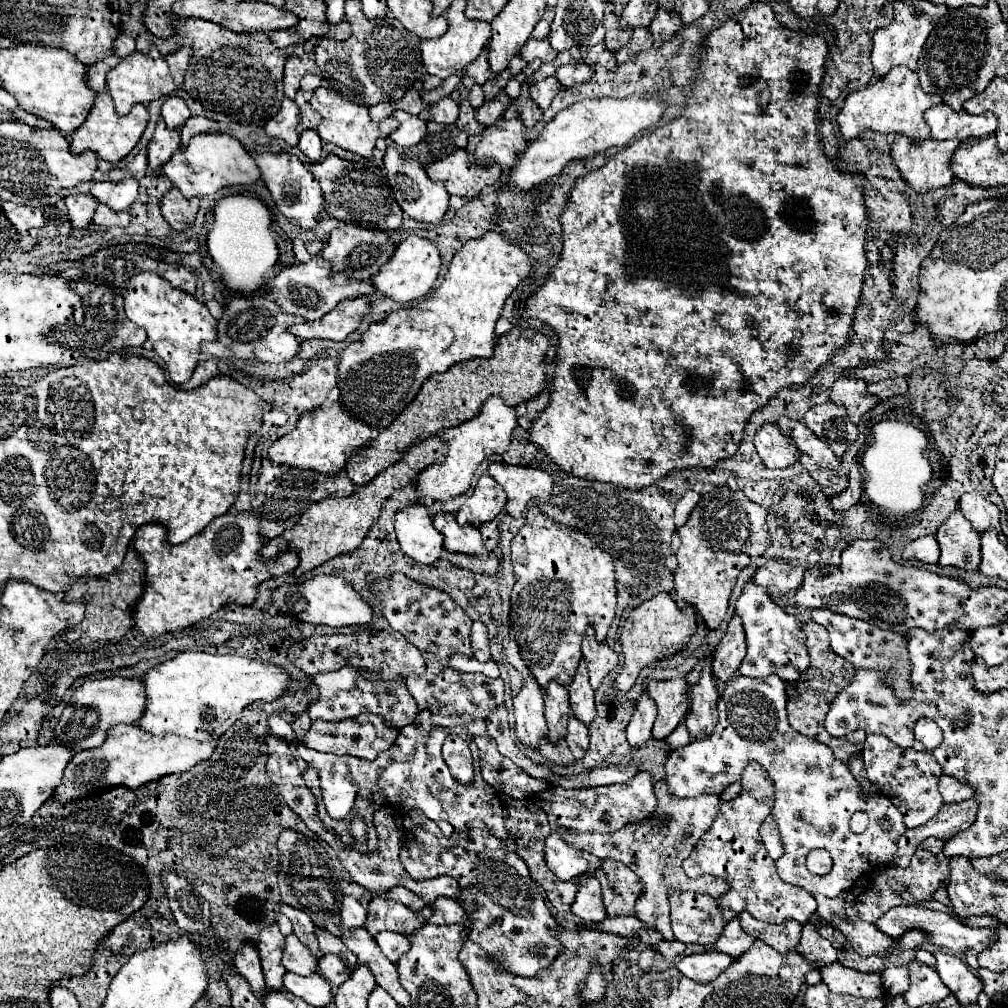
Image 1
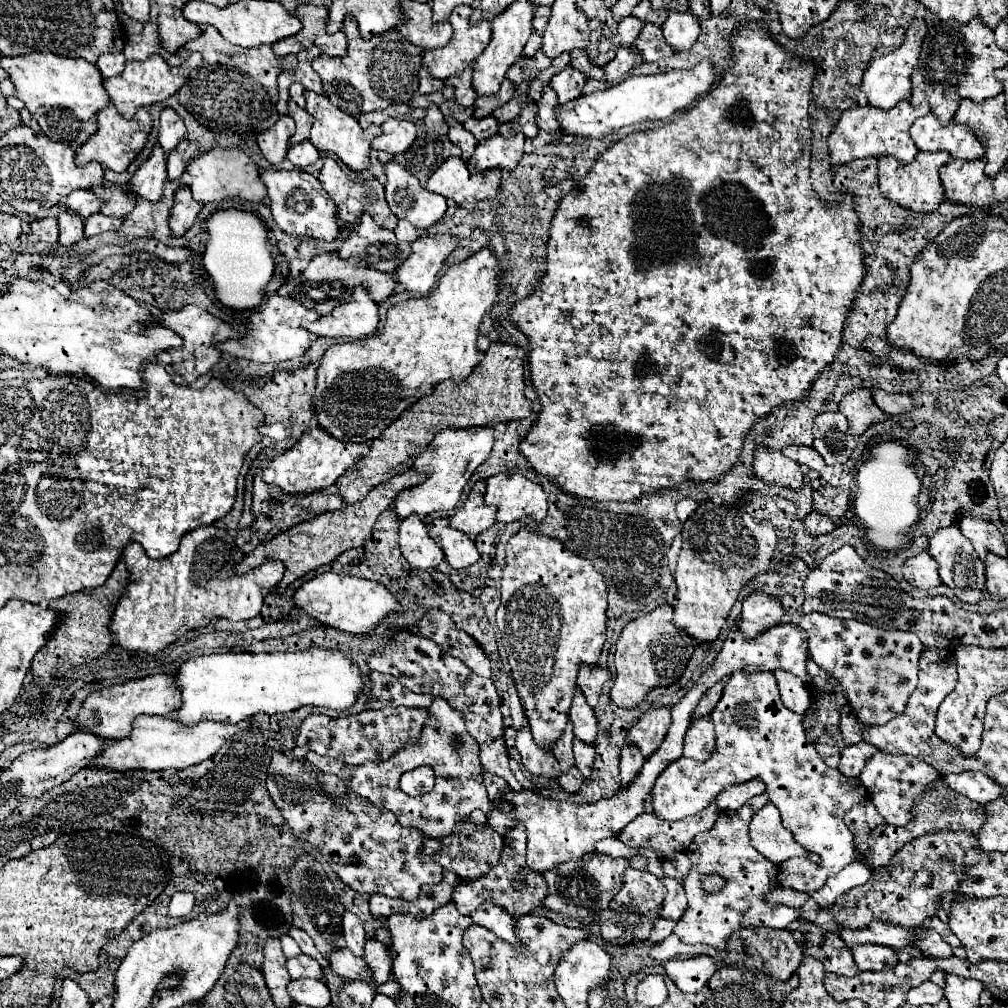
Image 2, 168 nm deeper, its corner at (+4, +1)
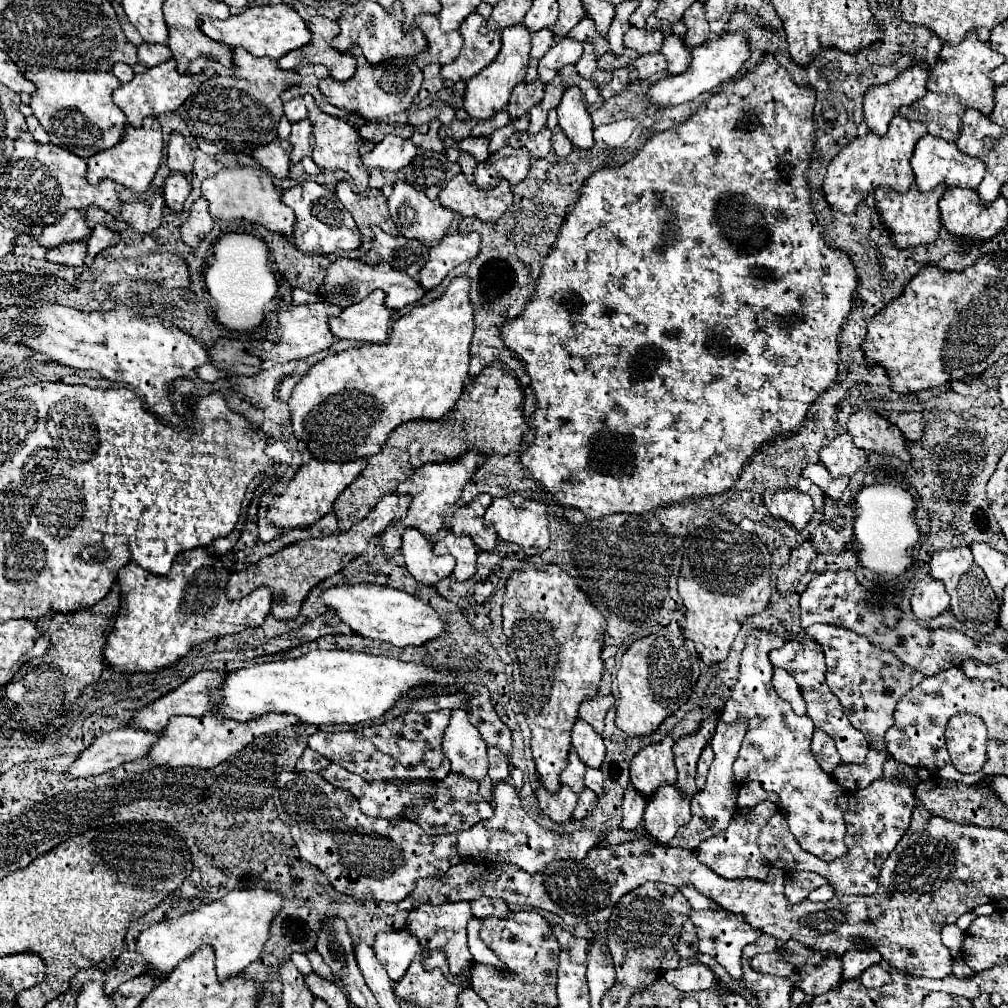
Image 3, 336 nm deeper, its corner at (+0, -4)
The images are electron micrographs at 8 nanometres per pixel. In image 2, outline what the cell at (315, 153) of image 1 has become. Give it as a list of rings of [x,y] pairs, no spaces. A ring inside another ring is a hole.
[[[309,140],[291,146],[289,152],[287,152],[287,160],[293,162],[295,166],[299,166],[299,168],[305,168],[305,166],[315,164],[317,158],[319,158],[319,152],[317,152],[317,148]]]

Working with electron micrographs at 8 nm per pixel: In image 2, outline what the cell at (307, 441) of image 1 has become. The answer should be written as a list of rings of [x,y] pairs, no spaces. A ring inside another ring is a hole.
[[[311,428],[303,434],[303,438],[295,444],[295,448],[285,450],[279,458],[275,458],[267,470],[263,472],[263,480],[267,484],[279,486],[285,494],[291,496],[307,496],[313,492],[319,492],[331,484],[357,460],[369,454],[369,444],[347,444],[331,438],[321,428]]]

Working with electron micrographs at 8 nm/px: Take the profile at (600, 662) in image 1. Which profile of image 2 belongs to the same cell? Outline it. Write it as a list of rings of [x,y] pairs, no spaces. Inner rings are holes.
[[[583,666],[579,670],[579,678],[577,678],[577,686],[581,688],[581,692],[585,694],[585,700],[591,708],[597,706],[599,702],[599,694],[603,684],[611,678],[609,670],[601,670],[597,666]]]

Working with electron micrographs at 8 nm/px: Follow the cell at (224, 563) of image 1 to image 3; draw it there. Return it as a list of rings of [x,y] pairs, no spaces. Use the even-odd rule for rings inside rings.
[[[195,547],[191,551],[183,551],[171,567],[169,575],[155,575],[137,563],[127,563],[119,571],[121,585],[121,615],[115,621],[115,629],[107,637],[107,645],[103,651],[105,661],[119,673],[135,673],[135,671],[157,671],[161,667],[169,667],[177,659],[181,659],[191,647],[211,639],[233,635],[245,631],[249,627],[259,627],[263,619],[269,615],[273,593],[269,587],[257,587],[249,595],[239,601],[229,601],[225,597],[225,585],[231,577],[231,571],[223,567],[223,561],[217,555],[211,555],[205,547]]]

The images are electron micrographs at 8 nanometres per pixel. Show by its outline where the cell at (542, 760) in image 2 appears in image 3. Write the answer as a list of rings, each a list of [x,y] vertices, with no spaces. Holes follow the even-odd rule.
[[[539,781],[535,787],[535,795],[539,799],[539,807],[543,813],[547,813],[553,821],[567,821],[571,819],[571,813],[577,805],[577,795],[571,791],[571,787],[561,785],[557,793],[547,791],[547,787]]]

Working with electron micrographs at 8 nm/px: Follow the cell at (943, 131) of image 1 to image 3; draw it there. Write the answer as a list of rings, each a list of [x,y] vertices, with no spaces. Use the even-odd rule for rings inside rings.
[[[929,133],[923,135],[923,139],[917,141],[915,153],[913,153],[913,159],[911,159],[911,167],[915,171],[915,185],[919,187],[919,191],[931,191],[939,183],[977,189],[977,185],[981,183],[981,179],[985,175],[985,165],[981,163],[981,159],[971,157],[967,153],[961,153],[955,143],[933,137]]]

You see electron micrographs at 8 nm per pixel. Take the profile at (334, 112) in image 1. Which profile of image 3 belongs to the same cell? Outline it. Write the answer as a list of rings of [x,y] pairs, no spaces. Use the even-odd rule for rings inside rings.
[[[305,95],[305,105],[309,109],[309,121],[313,125],[313,135],[315,135],[315,147],[313,147],[313,161],[321,167],[321,169],[343,169],[351,175],[355,187],[359,193],[363,193],[367,189],[367,179],[369,179],[369,169],[361,163],[361,157],[365,153],[369,153],[375,145],[371,141],[365,141],[359,131],[355,129],[353,123],[345,121],[345,119],[339,119],[339,117],[333,117],[333,115],[327,115],[323,113],[317,105],[315,105],[315,99],[311,95]]]

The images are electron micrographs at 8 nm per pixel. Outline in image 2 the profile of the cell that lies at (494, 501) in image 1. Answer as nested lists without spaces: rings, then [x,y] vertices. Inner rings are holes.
[[[479,480],[461,510],[449,520],[449,524],[455,530],[461,530],[469,536],[477,536],[485,532],[493,522],[495,522],[495,508],[487,506],[483,502],[483,490],[485,490],[485,480]]]

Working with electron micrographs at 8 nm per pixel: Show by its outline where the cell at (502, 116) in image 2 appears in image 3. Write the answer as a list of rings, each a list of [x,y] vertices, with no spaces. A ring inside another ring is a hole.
[[[509,121],[505,127],[499,127],[499,129],[491,135],[489,153],[495,153],[495,151],[499,151],[501,147],[505,147],[505,145],[507,145],[507,139],[513,135],[513,131],[515,131],[515,123],[513,123],[513,121]]]

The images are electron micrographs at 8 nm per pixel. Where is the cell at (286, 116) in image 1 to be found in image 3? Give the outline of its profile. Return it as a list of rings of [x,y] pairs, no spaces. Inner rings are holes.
[[[285,139],[285,141],[271,141],[263,147],[257,147],[253,151],[253,157],[269,171],[273,173],[273,177],[287,177],[289,173],[289,165],[291,165],[291,159],[289,159],[289,153],[291,153],[291,143]]]

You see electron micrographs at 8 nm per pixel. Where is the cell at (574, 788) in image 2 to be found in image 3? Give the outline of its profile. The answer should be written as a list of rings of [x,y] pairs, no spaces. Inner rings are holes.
[[[583,789],[583,793],[577,797],[577,807],[573,811],[573,819],[583,819],[587,817],[593,809],[595,809],[595,801],[597,801],[597,795],[591,791],[591,789]]]

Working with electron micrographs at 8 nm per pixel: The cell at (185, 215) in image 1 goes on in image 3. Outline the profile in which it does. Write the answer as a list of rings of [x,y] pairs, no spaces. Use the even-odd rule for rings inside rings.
[[[199,197],[191,207],[189,217],[181,223],[181,239],[189,247],[197,247],[211,229],[213,229],[213,217],[207,211],[207,201]]]

